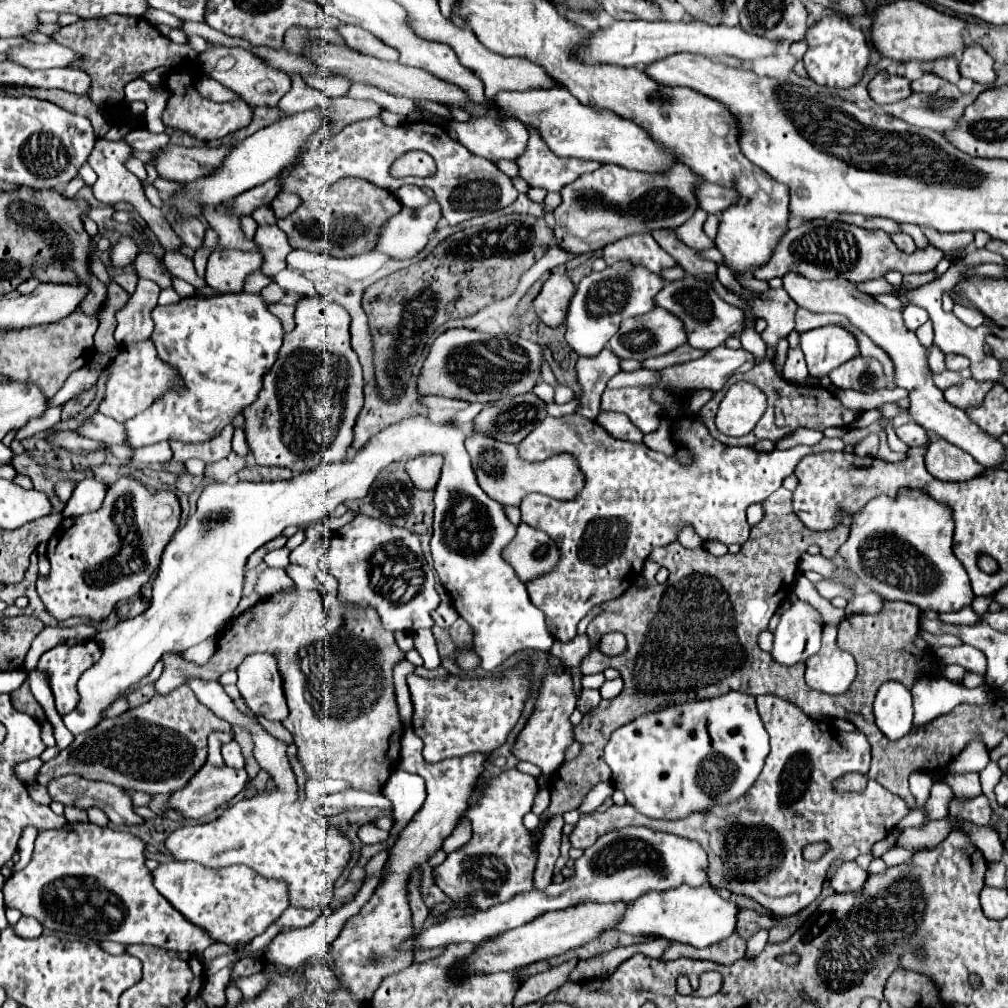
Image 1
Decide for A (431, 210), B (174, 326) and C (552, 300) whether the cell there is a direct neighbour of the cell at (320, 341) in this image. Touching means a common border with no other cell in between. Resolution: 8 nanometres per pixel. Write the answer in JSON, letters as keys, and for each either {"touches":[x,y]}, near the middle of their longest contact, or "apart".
{"A":"apart","B":{"touches":[265,373]},"C":"apart"}

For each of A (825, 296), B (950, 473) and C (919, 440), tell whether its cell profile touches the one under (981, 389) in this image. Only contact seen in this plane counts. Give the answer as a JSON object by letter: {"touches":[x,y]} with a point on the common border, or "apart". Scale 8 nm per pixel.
{"A":{"touches":[951,403]},"B":"apart","C":"apart"}

